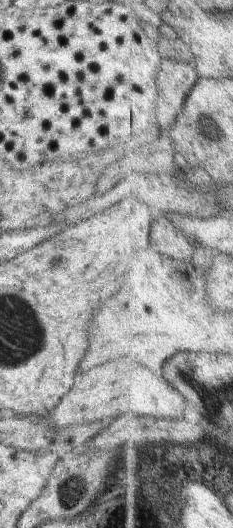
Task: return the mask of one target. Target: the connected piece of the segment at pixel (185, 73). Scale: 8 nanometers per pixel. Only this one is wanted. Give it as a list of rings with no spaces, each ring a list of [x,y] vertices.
[[[171,56],[161,58],[158,74],[158,131],[166,130],[183,110],[185,100],[188,100],[198,82],[198,75],[199,71],[192,61],[182,62]]]

